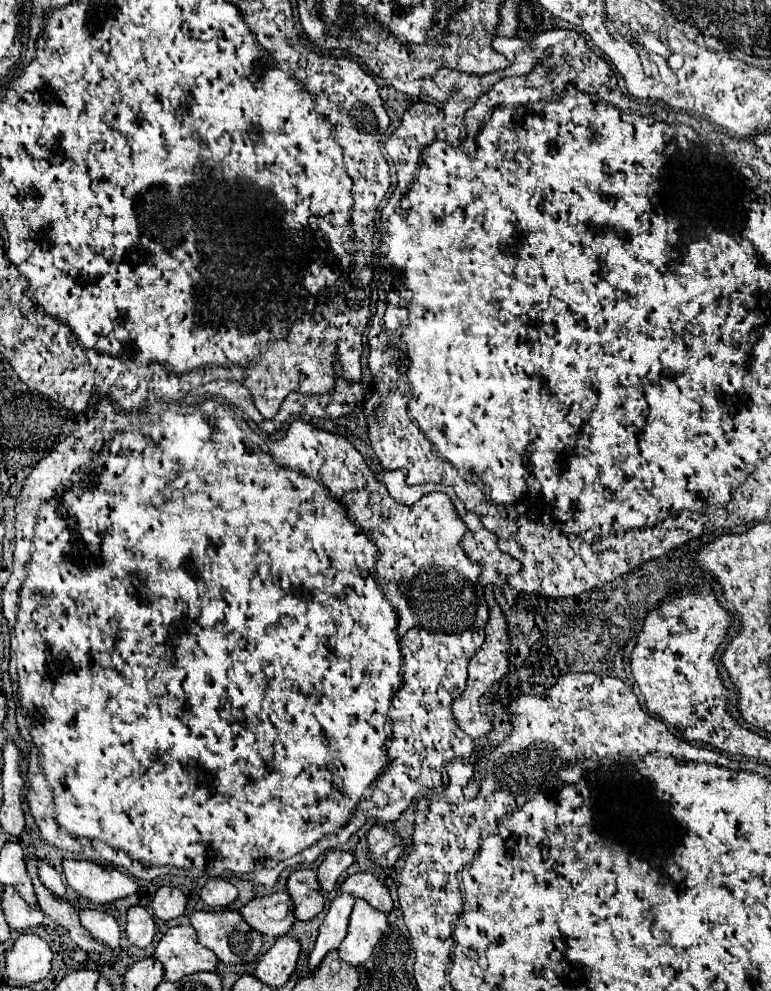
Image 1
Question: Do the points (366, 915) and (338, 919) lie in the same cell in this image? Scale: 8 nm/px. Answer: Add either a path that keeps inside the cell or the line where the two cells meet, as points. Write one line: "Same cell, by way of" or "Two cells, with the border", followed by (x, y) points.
Two cells, with the border (339, 949), (342, 940), (346, 938), (350, 914), (352, 913), (355, 901), (357, 899)

